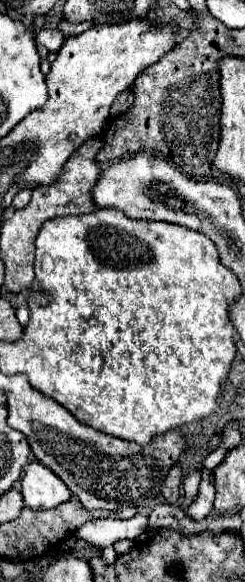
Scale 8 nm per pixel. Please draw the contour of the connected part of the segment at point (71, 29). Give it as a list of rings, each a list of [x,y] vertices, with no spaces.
[[[64,20],[58,25],[57,28],[68,36],[75,36],[86,31],[92,26],[93,26],[93,23],[89,23],[89,22],[83,22],[77,25],[73,25],[72,23],[69,23]]]

